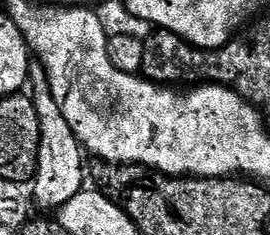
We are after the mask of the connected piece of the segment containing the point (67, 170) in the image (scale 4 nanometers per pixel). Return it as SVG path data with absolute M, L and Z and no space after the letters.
M34 64L30 67L30 77L28 79L29 89L32 91L36 116L40 116L40 140L38 141L38 170L32 179L32 202L38 206L42 212L57 212L72 200L84 188L82 182L88 178L88 170L82 167L82 157L84 151L78 138L72 132L72 127L68 125L68 120L64 120L64 112L60 112L60 104L50 91L50 81L46 75L46 69L41 64Z

